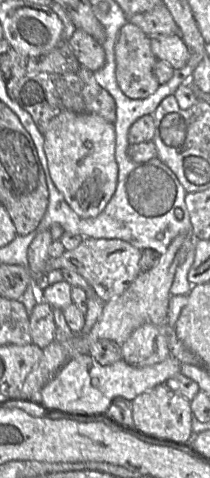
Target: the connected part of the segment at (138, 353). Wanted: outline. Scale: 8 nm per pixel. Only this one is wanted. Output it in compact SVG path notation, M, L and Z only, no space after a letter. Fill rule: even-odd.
M146 323L134 330L121 345L122 359L134 367L160 363L170 356L167 325Z

